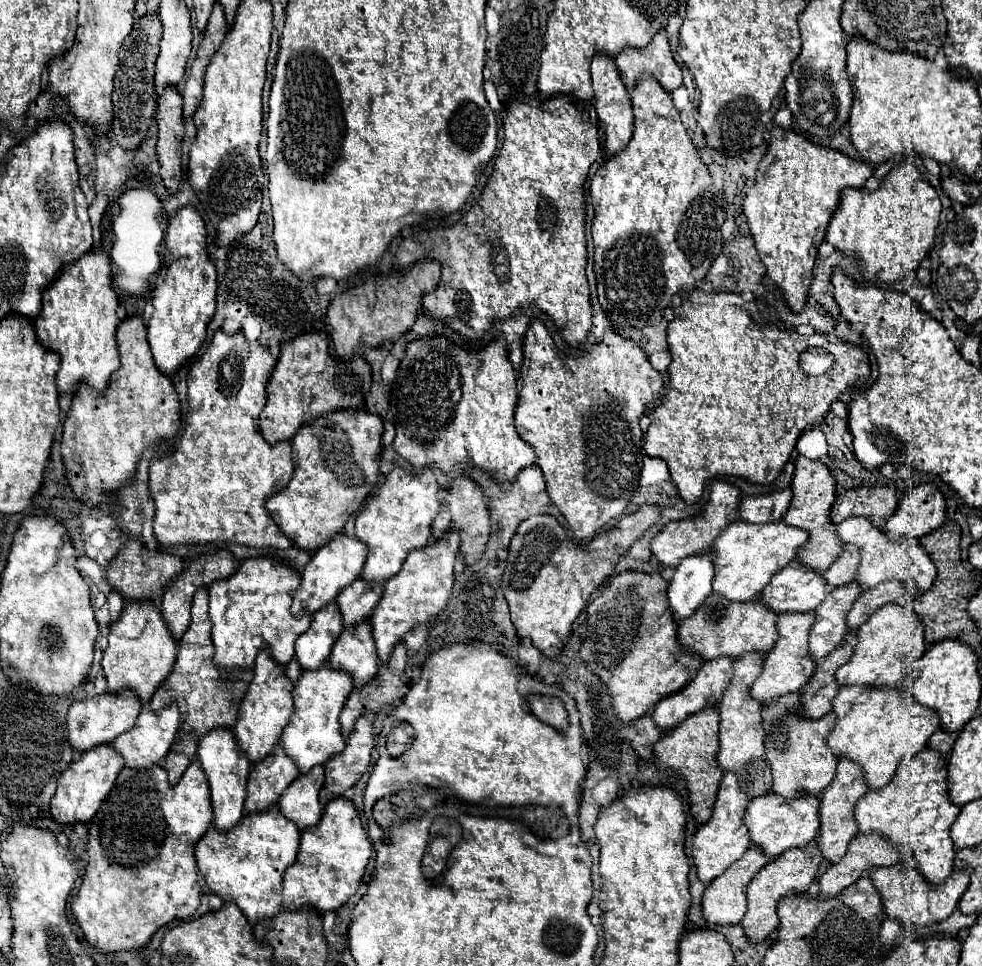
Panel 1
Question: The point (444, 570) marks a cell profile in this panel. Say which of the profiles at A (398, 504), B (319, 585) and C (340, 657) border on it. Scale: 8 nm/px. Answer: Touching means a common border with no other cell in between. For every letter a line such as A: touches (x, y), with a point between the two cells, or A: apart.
A: touches (405, 560)
B: apart
C: touches (374, 641)

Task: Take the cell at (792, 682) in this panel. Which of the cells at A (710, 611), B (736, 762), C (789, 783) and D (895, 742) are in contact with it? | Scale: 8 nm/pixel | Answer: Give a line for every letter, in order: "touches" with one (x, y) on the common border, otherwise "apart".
A: touches (777, 634)
B: touches (755, 680)
C: touches (781, 694)
D: apart

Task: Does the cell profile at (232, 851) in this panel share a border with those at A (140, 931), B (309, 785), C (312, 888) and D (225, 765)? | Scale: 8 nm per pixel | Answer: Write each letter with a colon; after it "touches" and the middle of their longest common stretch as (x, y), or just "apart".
A: touches (194, 851)
B: touches (287, 818)
C: touches (286, 868)
D: touches (229, 828)

